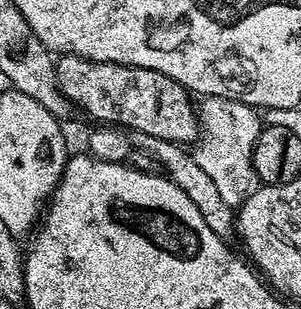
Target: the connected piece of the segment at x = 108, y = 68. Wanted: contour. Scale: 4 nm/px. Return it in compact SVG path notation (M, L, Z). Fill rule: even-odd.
M65 54L56 58L56 79L73 107L80 109L81 106L90 117L97 118L97 123L115 124L129 131L146 132L181 144L195 143L198 138L198 115L193 95L162 72Z

